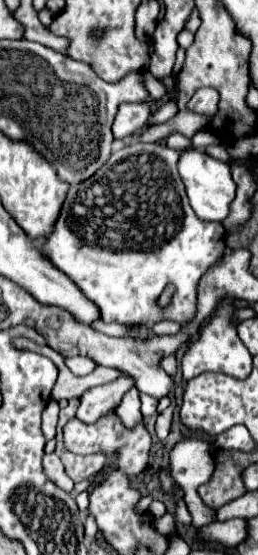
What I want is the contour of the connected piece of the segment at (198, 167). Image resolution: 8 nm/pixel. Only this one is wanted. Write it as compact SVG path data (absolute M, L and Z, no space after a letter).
M184 150L182 158L178 162L178 170L180 170L180 176L186 184L186 192L188 192L188 198L190 198L190 204L192 204L194 212L202 220L222 222L230 214L230 204L232 204L234 192L236 192L236 186L234 186L234 180L230 176L228 164L220 162L220 160L214 160L208 154L198 152L198 150Z

